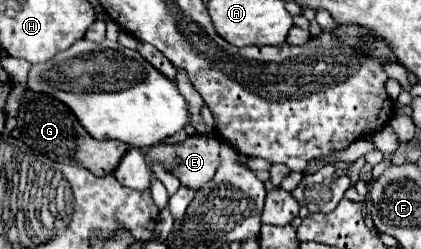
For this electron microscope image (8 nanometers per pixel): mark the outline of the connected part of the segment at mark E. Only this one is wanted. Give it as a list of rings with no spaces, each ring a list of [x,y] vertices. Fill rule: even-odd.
[[[197,133],[179,145],[159,143],[149,147],[145,157],[151,163],[161,163],[183,187],[197,191],[211,181],[219,163],[219,141],[213,139],[215,137],[203,137]]]

